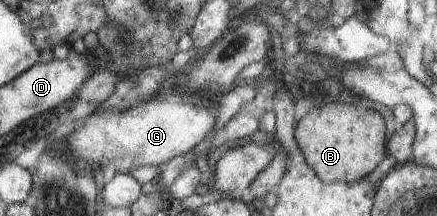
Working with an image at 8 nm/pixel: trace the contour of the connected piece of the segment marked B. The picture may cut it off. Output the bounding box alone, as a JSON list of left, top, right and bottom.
[293,98,414,183]

